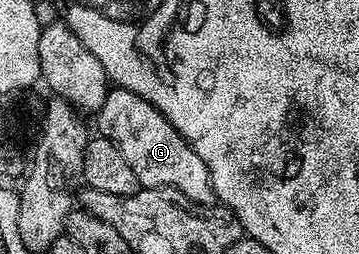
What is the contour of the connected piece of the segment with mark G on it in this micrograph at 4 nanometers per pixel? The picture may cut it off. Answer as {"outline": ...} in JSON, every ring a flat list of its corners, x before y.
{"outline":[[109,87,106,102,98,113,99,135,118,146,130,170,138,177,141,188,177,188,197,206,208,206,216,200,206,162,198,158,192,147,170,126,170,122,153,104,125,88]]}

